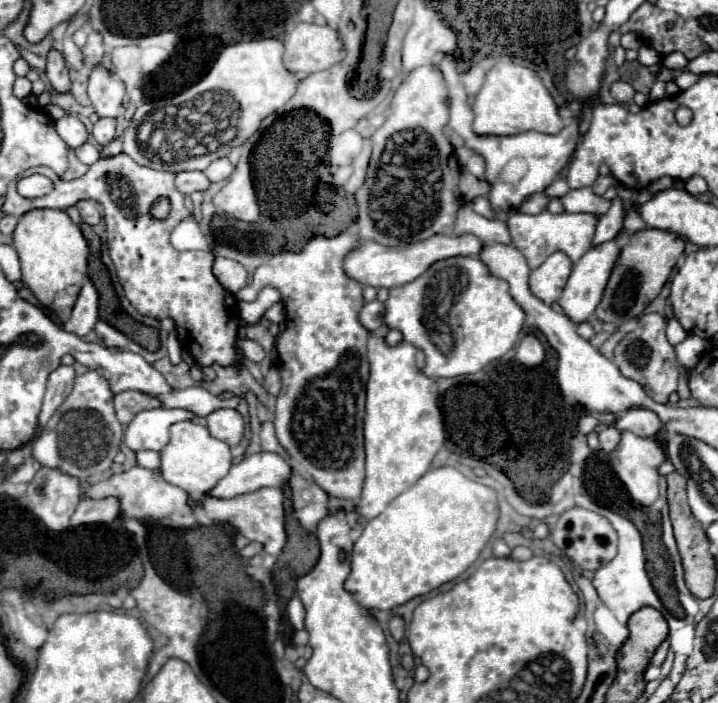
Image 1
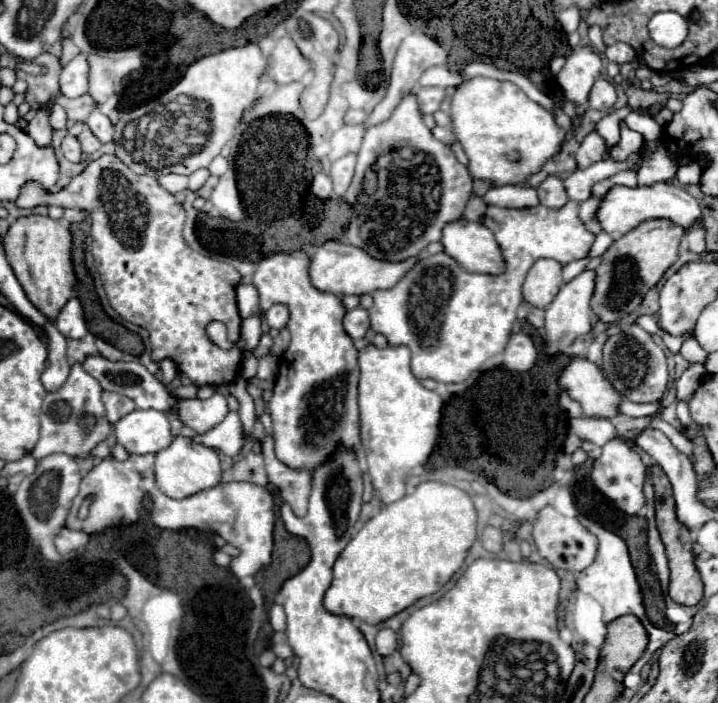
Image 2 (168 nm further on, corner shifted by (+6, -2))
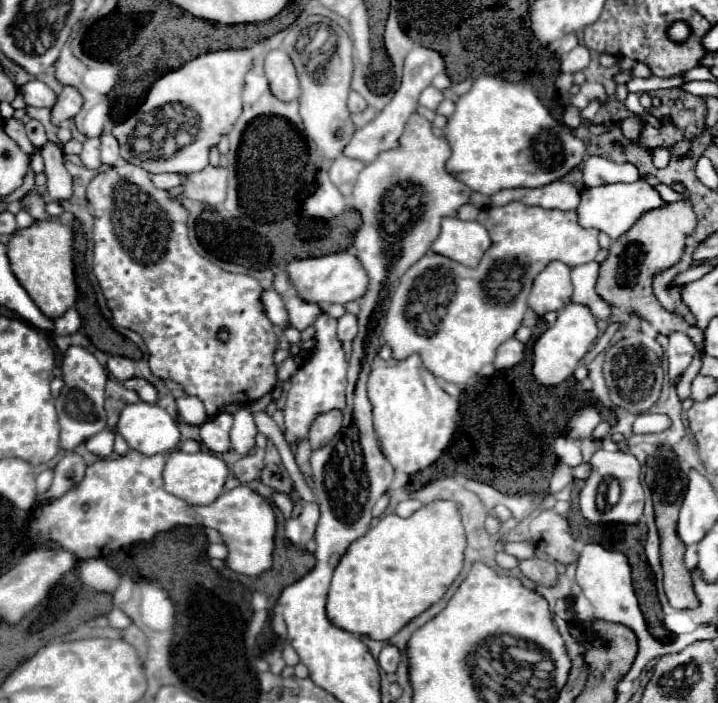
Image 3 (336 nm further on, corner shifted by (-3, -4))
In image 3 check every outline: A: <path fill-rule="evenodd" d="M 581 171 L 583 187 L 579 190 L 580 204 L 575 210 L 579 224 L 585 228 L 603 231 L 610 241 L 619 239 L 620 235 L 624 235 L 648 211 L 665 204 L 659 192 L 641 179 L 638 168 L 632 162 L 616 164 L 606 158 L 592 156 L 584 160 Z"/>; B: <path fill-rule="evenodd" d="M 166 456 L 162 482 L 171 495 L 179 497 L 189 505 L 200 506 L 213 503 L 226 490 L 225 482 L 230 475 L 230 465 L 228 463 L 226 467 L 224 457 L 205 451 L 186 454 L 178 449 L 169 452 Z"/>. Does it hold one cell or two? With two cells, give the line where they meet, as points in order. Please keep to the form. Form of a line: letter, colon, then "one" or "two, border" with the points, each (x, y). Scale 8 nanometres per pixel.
A: two, border (640, 179), (638, 178), (631, 182), (613, 182), (583, 187)
B: one

